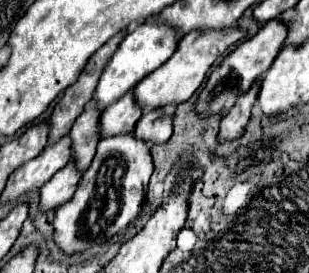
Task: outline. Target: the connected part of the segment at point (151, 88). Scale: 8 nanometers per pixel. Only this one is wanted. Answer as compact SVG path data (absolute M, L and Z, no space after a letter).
M238 29L210 31L210 33L208 31L188 33L186 37L182 37L178 41L174 55L134 87L136 105L142 109L142 113L148 113L154 109L164 109L166 105L178 105L178 103L188 101L192 97L192 93L200 87L200 83L204 81L210 65L218 59L218 55L222 55L232 43L240 41L242 37L244 37L244 33Z

